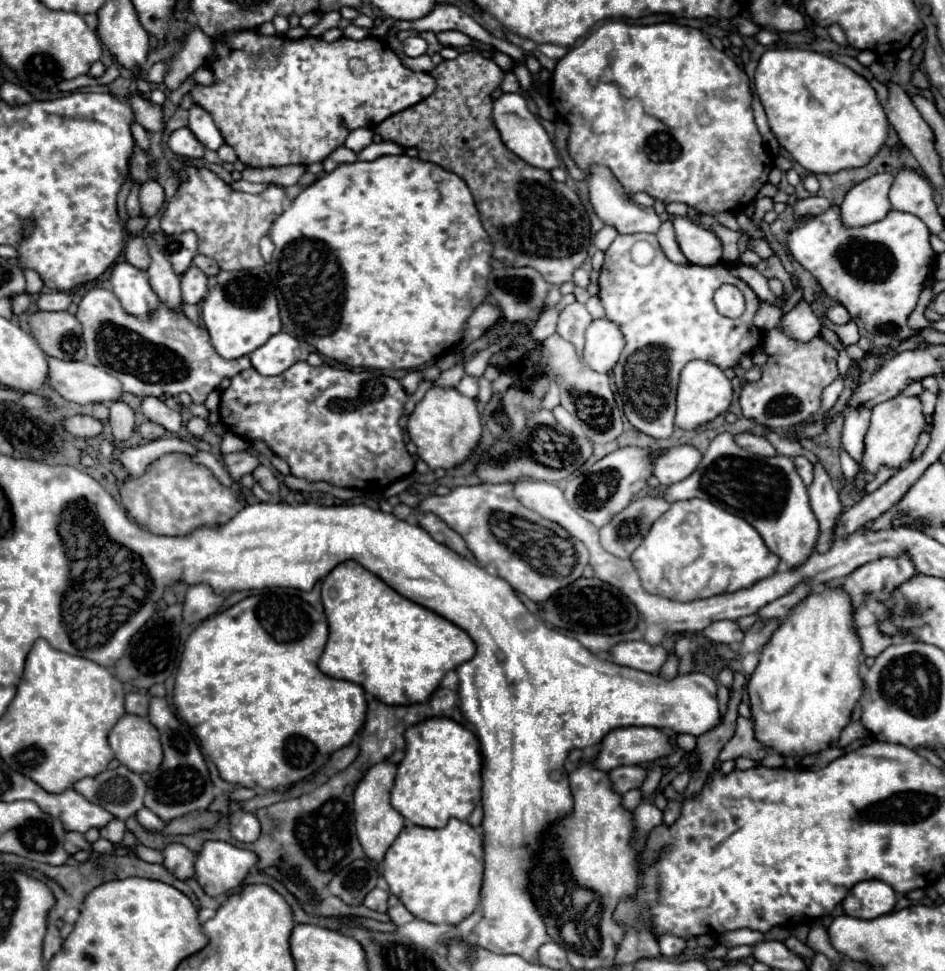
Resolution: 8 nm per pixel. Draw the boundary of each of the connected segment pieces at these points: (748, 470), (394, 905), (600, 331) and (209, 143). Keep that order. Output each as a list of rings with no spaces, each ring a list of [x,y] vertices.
[[[720,434],[712,440],[698,468],[678,484],[664,490],[668,502],[702,498],[726,512],[732,512],[752,524],[762,536],[764,544],[776,554],[790,570],[802,566],[812,556],[818,540],[818,520],[808,504],[808,492],[804,482],[794,470],[792,458],[774,456],[760,458],[744,452],[734,442],[732,434]]]
[[[390,896],[390,900],[388,900],[388,916],[396,926],[404,926],[406,922],[414,920],[414,916],[402,906],[402,902],[396,896]]]
[[[606,318],[594,320],[586,330],[586,346],[584,346],[584,362],[596,372],[610,372],[616,366],[624,350],[624,336],[620,336],[620,328]]]
[[[194,104],[190,108],[190,118],[188,118],[188,128],[194,132],[194,136],[210,150],[218,150],[224,144],[224,138],[220,130],[216,128],[212,114]]]

